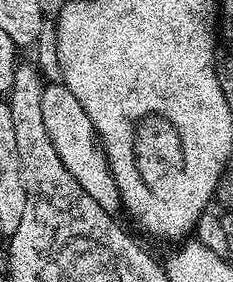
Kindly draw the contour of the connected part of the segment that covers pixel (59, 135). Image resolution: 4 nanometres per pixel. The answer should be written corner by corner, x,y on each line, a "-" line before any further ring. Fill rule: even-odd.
60,82
46,83
43,90
43,126
47,129
47,138
51,138
51,146
55,146
55,154
59,154
63,166
71,170
71,178
103,206
103,210
110,214
117,214
122,211
121,195
117,189
115,178
109,169
109,160
101,149
99,137
91,118
87,118
87,112
83,106
79,106
79,98
67,90
67,86

